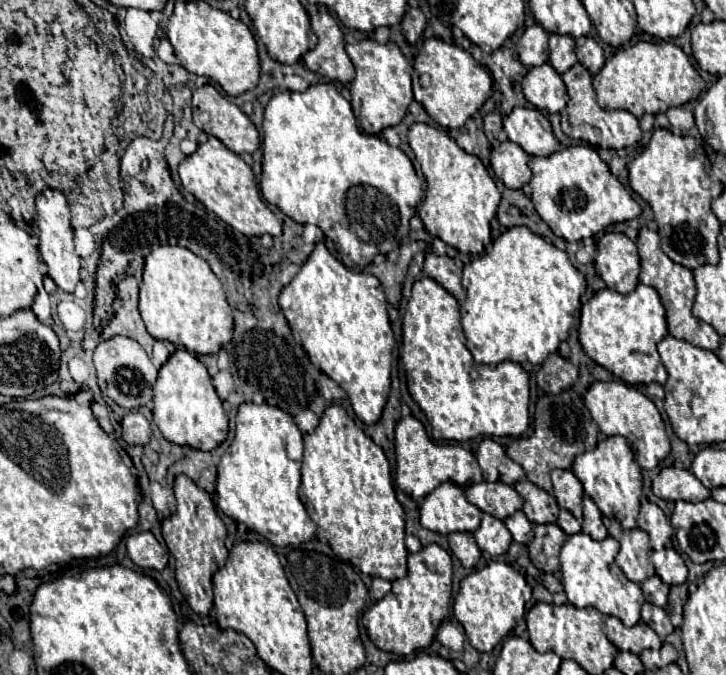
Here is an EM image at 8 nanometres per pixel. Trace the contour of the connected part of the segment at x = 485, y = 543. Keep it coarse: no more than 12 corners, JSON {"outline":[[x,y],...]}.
{"outline":[[484,513],[476,529],[478,547],[504,555],[512,535],[500,519]]}

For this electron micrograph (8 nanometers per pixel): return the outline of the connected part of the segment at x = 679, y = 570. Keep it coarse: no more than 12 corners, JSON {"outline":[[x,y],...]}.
{"outline":[[674,549],[654,551],[650,563],[666,585],[682,585],[688,569]]}

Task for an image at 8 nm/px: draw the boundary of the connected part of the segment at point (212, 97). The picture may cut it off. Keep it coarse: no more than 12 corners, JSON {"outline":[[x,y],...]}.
{"outline":[[212,85],[194,91],[194,125],[236,155],[260,147],[254,123]]}

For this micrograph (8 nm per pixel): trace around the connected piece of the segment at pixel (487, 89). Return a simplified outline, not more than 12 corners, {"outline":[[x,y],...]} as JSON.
{"outline":[[426,39],[414,99],[462,129],[492,95],[492,77],[462,47]]}

